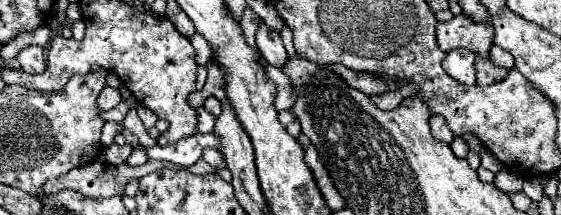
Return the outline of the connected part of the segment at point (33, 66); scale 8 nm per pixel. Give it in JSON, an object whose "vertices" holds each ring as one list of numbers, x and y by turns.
{"vertices":[[26,47,22,49,18,55,16,55,20,67,26,71,26,73,42,73,44,67,46,67,46,61,44,61,44,49,42,47]]}

